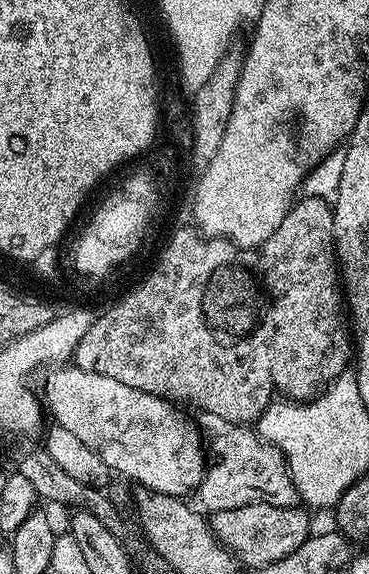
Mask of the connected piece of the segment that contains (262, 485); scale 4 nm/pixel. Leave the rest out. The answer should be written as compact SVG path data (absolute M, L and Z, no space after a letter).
M234 423L223 429L226 430L214 437L212 460L196 490L196 496L202 500L201 508L210 513L232 511L232 507L257 501L276 507L297 506L300 498L286 468L285 455L269 441L263 441L249 424Z

